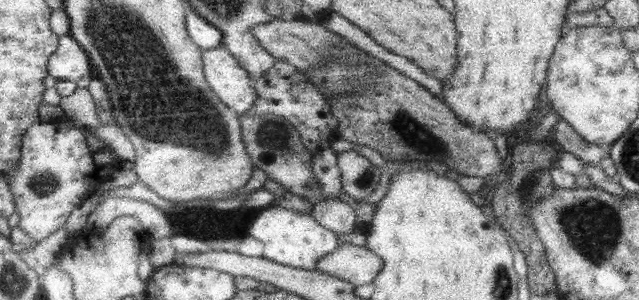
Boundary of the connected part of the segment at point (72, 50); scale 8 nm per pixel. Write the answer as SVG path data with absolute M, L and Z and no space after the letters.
M70 34L59 36L59 47L50 56L48 72L56 80L78 82L95 69L85 48Z

